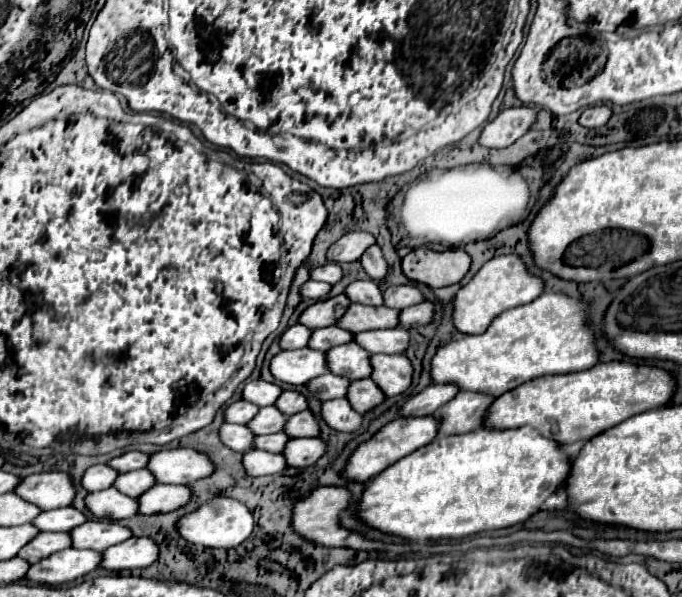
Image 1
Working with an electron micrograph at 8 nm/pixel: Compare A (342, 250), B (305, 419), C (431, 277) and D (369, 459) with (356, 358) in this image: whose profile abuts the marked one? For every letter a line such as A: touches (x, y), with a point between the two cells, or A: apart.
A: apart
B: apart
C: apart
D: apart

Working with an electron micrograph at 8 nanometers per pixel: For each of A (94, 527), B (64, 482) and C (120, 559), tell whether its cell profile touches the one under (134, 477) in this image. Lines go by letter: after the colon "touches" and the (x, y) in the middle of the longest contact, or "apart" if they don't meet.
A: apart
B: apart
C: apart

